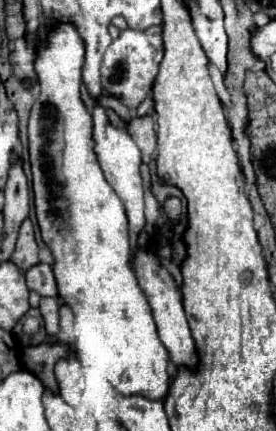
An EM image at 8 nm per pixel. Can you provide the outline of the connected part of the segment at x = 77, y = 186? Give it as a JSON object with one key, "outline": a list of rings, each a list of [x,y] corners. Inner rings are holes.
{"outline":[[[55,23],[45,29],[45,37],[35,45],[35,73],[41,85],[39,99],[31,109],[29,121],[29,155],[33,167],[33,191],[35,191],[35,211],[41,229],[43,241],[51,247],[55,255],[53,273],[57,279],[59,295],[63,297],[65,305],[77,309],[85,303],[97,303],[101,307],[113,303],[117,311],[117,325],[119,335],[131,331],[131,337],[123,337],[123,347],[129,345],[129,353],[119,353],[119,359],[109,367],[109,381],[121,395],[143,395],[147,399],[163,399],[169,391],[169,373],[167,361],[169,353],[157,337],[155,321],[151,315],[151,307],[147,297],[143,295],[135,271],[131,269],[131,251],[129,251],[129,231],[127,231],[127,215],[121,199],[115,195],[111,185],[105,181],[103,171],[99,167],[97,155],[93,151],[93,119],[87,111],[85,103],[81,101],[81,67],[85,61],[85,43],[77,33],[73,23]],[[51,189],[59,191],[65,201],[53,197],[51,209]]]}

